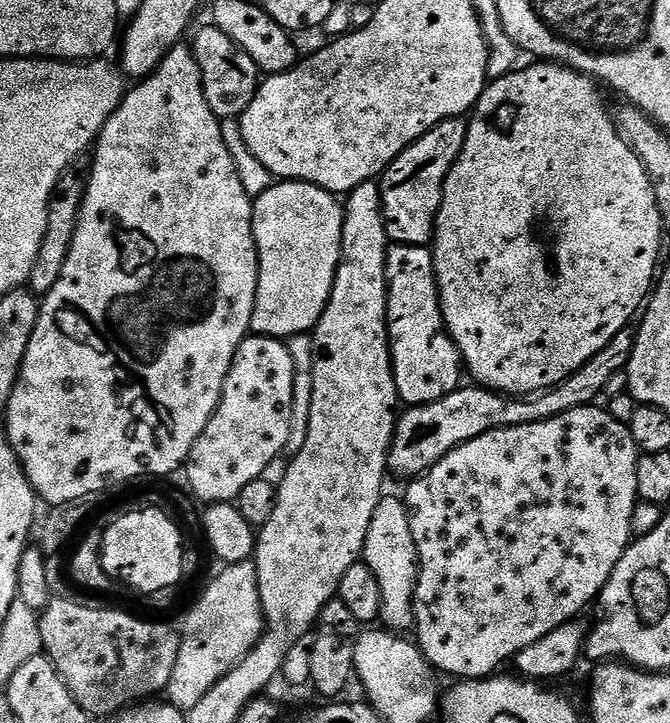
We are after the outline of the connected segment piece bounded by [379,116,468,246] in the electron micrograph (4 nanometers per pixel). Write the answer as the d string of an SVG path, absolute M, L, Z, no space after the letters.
M455 116L438 122L422 138L418 138L398 158L394 158L379 181L384 207L386 234L392 244L428 246L436 234L436 219L444 197L444 183L466 146L468 120Z

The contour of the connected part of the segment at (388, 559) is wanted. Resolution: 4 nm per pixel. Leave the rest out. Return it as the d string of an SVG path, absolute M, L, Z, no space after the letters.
M388 494L378 502L378 510L374 510L374 518L370 522L370 530L366 534L362 560L363 563L370 566L370 570L374 570L374 578L378 578L378 586L382 586L380 620L383 627L397 634L407 633L407 628L409 631L416 623L414 598L416 597L416 583L420 577L420 559L418 558L418 550L414 546L414 534L410 534L408 508L399 495Z

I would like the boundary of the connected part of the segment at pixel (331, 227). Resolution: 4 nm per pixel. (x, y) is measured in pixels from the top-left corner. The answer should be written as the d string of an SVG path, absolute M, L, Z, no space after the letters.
M276 182L273 183L270 190L266 190L266 194L255 197L252 206L252 229L254 230L254 238L256 239L256 253L260 256L260 277L258 278L258 290L256 291L256 308L252 312L253 333L262 336L275 336L277 338L289 338L294 335L302 335L311 333L318 321L322 318L322 314L328 305L328 299L332 293L334 286L334 278L336 272L340 268L340 249L343 248L342 234L344 233L344 208L342 207L333 193L328 192L324 188L319 188L316 184L306 184L303 182Z

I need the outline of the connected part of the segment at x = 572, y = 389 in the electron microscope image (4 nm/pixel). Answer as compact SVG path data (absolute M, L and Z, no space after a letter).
M625 330L614 334L614 338L586 366L582 366L570 378L563 380L558 387L533 394L527 398L505 396L483 386L461 386L455 392L446 394L438 402L417 404L401 411L396 421L396 433L392 439L392 449L388 451L388 471L394 477L415 478L433 468L439 460L459 444L470 442L490 430L513 428L523 424L546 422L558 418L570 410L595 405L596 400L608 391L610 378L625 371L636 345L636 332Z

